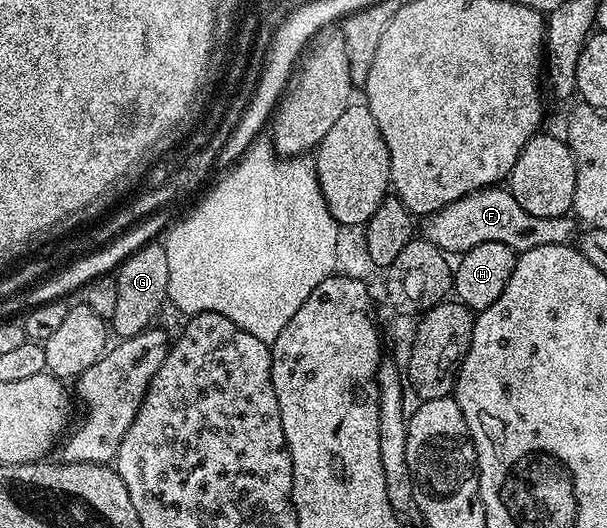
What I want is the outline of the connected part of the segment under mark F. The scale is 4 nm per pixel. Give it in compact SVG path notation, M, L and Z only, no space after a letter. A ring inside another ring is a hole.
M500 185L491 186L483 190L476 190L459 200L449 202L439 208L434 214L424 215L425 241L435 244L446 255L460 256L466 254L471 248L488 242L507 244L517 254L527 252L531 248L543 248L547 244L560 246L572 243L578 237L579 222L576 217L564 214L563 216L531 216L511 196L508 188Z

